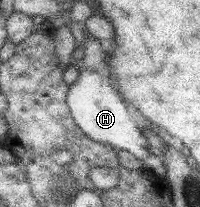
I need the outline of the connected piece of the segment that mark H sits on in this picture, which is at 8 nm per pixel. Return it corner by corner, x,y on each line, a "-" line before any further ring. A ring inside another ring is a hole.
86,68
78,70
76,80
67,87
65,102
73,122
88,139
96,143
111,145
115,150
122,149
131,153
142,162
143,167
148,171
161,178
164,177
165,165
161,161
161,157
147,150
140,122
131,108
118,95
108,76

